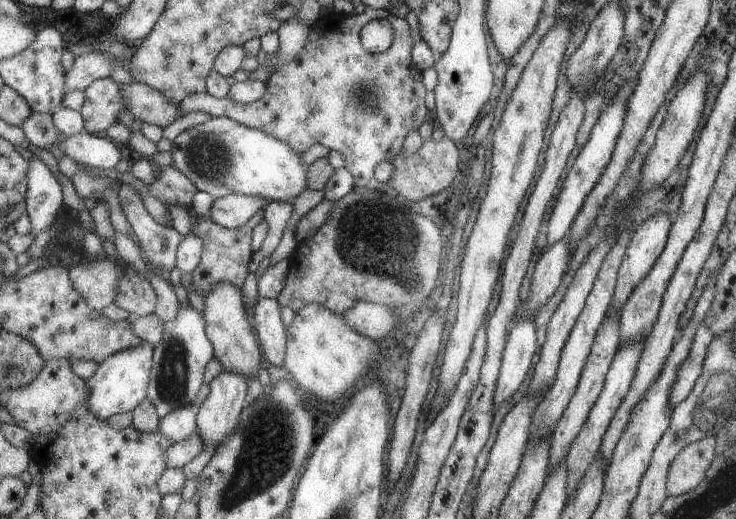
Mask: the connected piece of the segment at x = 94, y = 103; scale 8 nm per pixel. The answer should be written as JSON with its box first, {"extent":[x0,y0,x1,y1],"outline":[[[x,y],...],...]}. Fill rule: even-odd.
{"extent":[81,76,127,135],"outline":[[[109,76],[94,82],[85,94],[86,103],[81,112],[87,123],[87,131],[106,135],[112,124],[121,122],[122,112],[127,110],[123,89]]]}

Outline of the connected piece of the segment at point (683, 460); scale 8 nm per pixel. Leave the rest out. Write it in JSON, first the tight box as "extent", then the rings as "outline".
{"extent":[668,436,715,496],"outline":[[[714,436],[692,442],[672,462],[668,478],[668,495],[679,496],[695,490],[703,481],[708,468],[715,461]]]}

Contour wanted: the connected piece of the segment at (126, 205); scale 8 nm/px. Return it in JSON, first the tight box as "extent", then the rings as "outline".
{"extent":[119,185,184,273],"outline":[[[131,185],[120,186],[119,199],[127,222],[138,237],[139,248],[148,258],[148,263],[160,270],[160,273],[171,272],[176,268],[177,249],[184,237],[172,227],[158,224],[148,214],[143,200]]]}

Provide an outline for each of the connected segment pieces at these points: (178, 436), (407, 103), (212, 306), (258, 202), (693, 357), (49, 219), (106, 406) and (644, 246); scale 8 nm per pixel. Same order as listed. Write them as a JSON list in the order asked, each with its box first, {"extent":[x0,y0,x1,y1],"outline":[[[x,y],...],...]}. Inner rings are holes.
[{"extent":[159,404,199,444],"outline":[[[194,404],[174,410],[164,416],[159,423],[159,432],[170,439],[172,444],[192,437],[197,431],[199,406]]]},{"extent":[179,7,426,187],"outline":[[[366,7],[362,14],[342,16],[335,24],[331,21],[318,22],[309,28],[307,45],[288,65],[278,68],[265,82],[264,96],[257,102],[239,104],[227,97],[215,98],[207,92],[192,93],[179,107],[181,116],[202,111],[212,117],[232,118],[245,126],[266,132],[287,144],[300,156],[313,145],[321,145],[331,152],[338,152],[344,160],[345,168],[352,174],[355,187],[371,186],[374,182],[375,170],[383,161],[394,161],[402,154],[406,136],[412,130],[418,130],[426,120],[426,88],[422,84],[422,72],[415,66],[412,50],[416,38],[410,29],[405,15],[390,11]],[[385,19],[393,29],[392,45],[380,53],[368,52],[362,45],[360,34],[368,22]]]},{"extent":[203,283,260,377],"outline":[[[221,283],[211,288],[211,292],[205,296],[205,310],[203,312],[206,322],[208,339],[215,350],[215,357],[220,360],[224,371],[235,374],[254,377],[258,374],[260,366],[260,350],[256,344],[256,336],[252,332],[252,326],[246,318],[244,306],[242,306],[242,294],[240,288],[232,283]]]},{"extent":[208,193,268,229],"outline":[[[231,193],[216,198],[208,216],[223,228],[236,229],[249,222],[254,214],[263,211],[267,204],[268,200],[256,195]]]},{"extent":[669,323,715,408],"outline":[[[705,323],[700,324],[694,336],[690,353],[681,363],[676,383],[673,383],[669,395],[672,408],[683,402],[692,392],[696,380],[702,373],[702,366],[707,356],[708,346],[715,338],[714,332]]]},{"extent":[28,157,64,237],"outline":[[[36,157],[29,178],[28,213],[33,223],[33,234],[37,237],[58,221],[58,214],[64,206],[64,188],[50,166]]]},{"extent":[87,342,154,421],"outline":[[[143,342],[143,346],[112,354],[107,362],[100,365],[97,374],[87,380],[90,411],[98,418],[108,421],[117,413],[134,411],[148,394],[149,377],[153,366],[154,349],[152,344]]]},{"extent":[606,213,674,315],"outline":[[[655,213],[653,216],[648,217],[645,222],[642,222],[640,227],[633,233],[630,245],[624,254],[618,272],[615,294],[606,315],[613,315],[618,309],[622,310],[635,286],[652,270],[658,258],[660,258],[667,247],[667,239],[670,237],[673,222],[674,220],[667,213]]]}]

